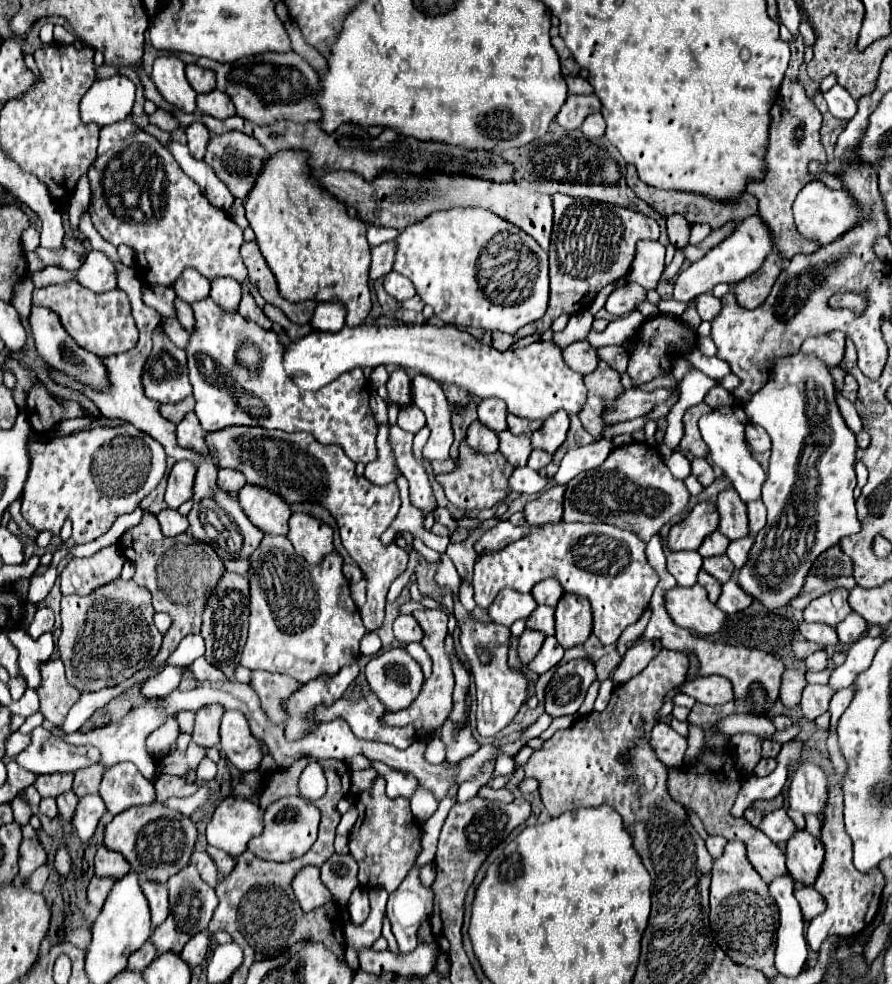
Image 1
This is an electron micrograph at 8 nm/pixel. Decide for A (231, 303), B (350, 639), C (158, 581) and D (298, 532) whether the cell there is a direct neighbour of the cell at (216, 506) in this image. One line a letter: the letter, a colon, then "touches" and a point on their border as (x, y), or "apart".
A: apart
B: touches (257, 546)
C: touches (206, 544)
D: apart

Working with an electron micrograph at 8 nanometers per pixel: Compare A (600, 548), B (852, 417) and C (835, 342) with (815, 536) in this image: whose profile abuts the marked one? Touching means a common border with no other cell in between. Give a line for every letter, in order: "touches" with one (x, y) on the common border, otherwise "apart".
A: apart
B: touches (842, 417)
C: touches (816, 357)

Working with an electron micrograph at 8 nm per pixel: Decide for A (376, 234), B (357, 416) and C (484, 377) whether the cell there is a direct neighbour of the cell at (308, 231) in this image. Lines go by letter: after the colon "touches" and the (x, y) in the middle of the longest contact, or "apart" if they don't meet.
A: touches (366, 237)
B: apart
C: touches (354, 325)

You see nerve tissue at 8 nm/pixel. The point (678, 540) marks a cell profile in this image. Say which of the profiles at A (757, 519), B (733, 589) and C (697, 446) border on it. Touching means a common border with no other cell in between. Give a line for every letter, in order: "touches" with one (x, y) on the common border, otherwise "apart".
A: apart
B: apart
C: apart

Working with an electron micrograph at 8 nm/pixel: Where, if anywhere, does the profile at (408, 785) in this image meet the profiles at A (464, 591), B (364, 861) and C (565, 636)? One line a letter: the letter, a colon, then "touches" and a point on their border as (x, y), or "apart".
A: apart
B: touches (385, 790)
C: apart

